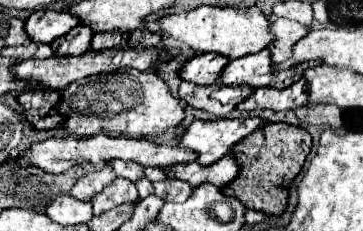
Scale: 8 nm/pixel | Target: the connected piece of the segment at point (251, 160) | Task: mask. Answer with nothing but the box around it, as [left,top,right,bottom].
[223,123,311,215]

